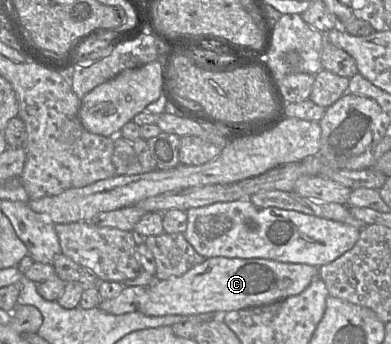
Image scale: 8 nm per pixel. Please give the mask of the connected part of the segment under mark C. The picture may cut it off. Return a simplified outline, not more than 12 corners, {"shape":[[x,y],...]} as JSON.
{"shape":[[211,257],[147,288],[148,316],[227,313],[303,292],[319,267]]}

